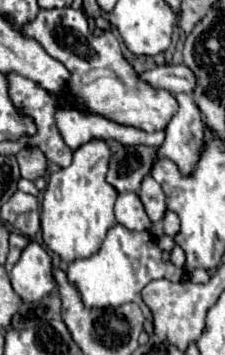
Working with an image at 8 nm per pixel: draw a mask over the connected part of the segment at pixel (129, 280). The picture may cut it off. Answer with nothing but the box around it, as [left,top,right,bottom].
[67,225,183,335]

